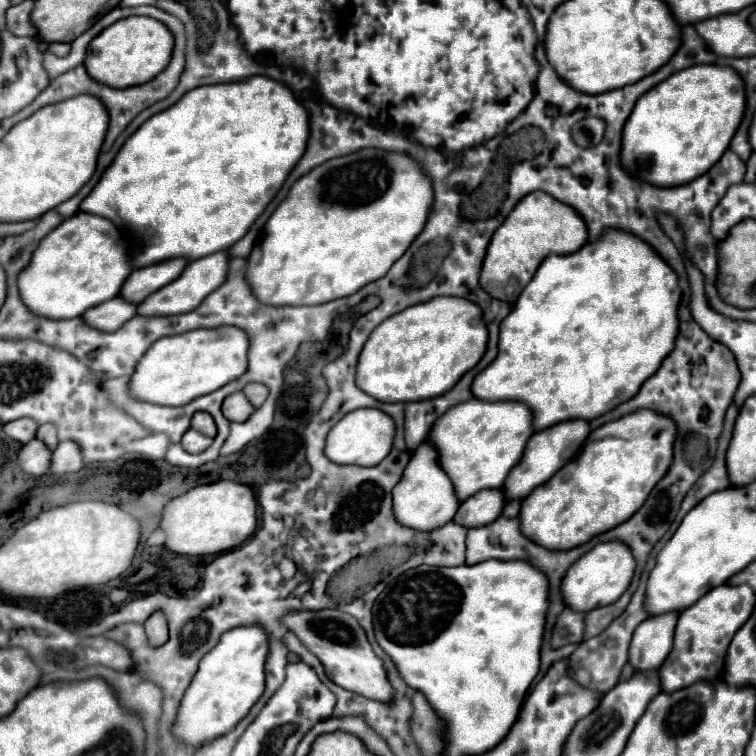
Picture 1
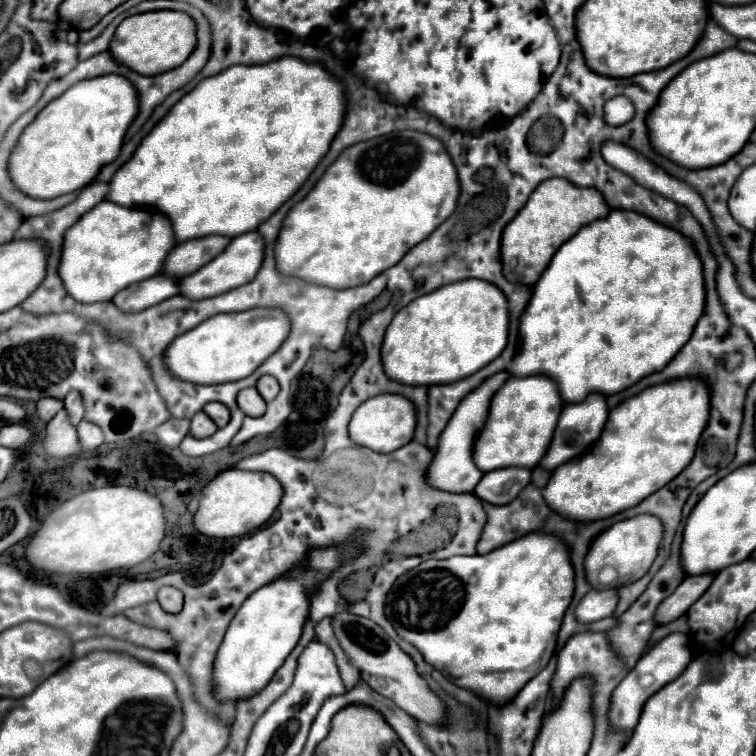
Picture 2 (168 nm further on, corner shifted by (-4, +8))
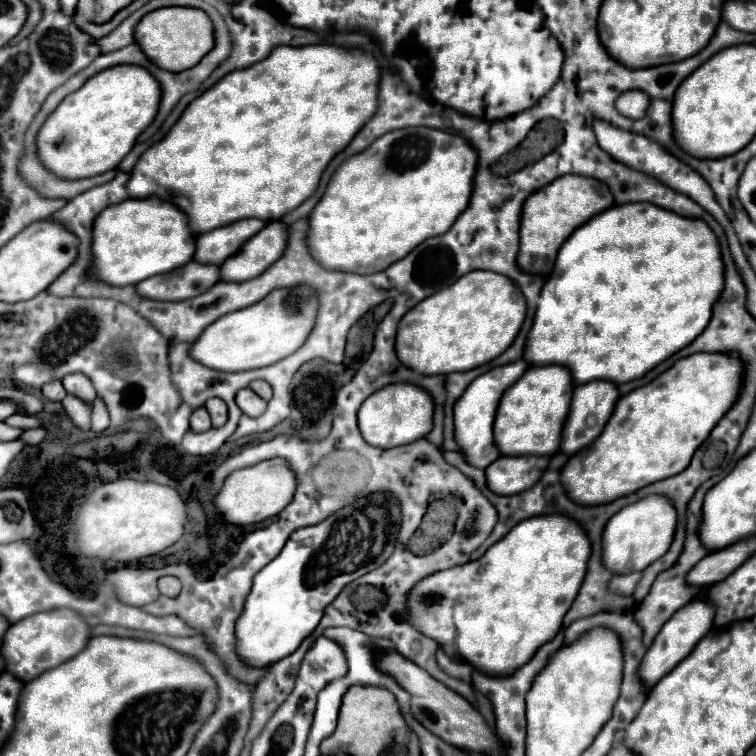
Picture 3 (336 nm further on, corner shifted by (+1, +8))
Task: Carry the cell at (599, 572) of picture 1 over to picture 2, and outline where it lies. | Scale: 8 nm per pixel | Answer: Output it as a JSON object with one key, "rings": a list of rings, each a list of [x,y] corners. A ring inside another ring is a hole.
{"rings":[[[634,516],[622,522],[616,522],[614,526],[610,526],[606,532],[602,532],[590,546],[586,558],[584,558],[584,572],[586,572],[586,580],[594,590],[606,590],[606,588],[620,588],[620,586],[628,586],[636,580],[640,580],[648,568],[652,566],[658,546],[662,540],[662,524],[660,520],[656,520],[656,516]],[[602,568],[614,568],[618,572],[618,578],[610,584],[600,584],[598,582],[598,574]]]}

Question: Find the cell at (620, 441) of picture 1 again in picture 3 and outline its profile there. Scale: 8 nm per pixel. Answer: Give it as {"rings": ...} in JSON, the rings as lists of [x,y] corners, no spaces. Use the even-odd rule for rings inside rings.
{"rings":[[[699,352],[677,360],[653,382],[621,396],[601,436],[591,446],[571,456],[567,466],[561,470],[561,480],[565,484],[567,494],[573,496],[577,504],[607,504],[635,492],[637,488],[643,488],[647,484],[675,476],[677,472],[685,470],[691,462],[693,452],[705,442],[705,438],[721,420],[721,416],[725,416],[725,412],[735,404],[741,392],[741,380],[745,378],[743,370],[745,368],[741,368],[741,360],[737,360],[737,356]]]}

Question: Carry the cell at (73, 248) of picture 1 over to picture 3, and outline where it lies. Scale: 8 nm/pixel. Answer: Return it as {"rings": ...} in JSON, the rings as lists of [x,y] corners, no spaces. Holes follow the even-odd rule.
{"rings":[[[149,196],[141,200],[129,198],[121,204],[109,206],[97,216],[93,226],[93,256],[95,256],[93,276],[113,286],[129,286],[149,276],[171,272],[173,268],[179,268],[181,264],[193,260],[193,254],[195,254],[195,234],[189,228],[187,214],[181,212],[181,208],[177,208],[175,204],[161,200],[159,196]]]}

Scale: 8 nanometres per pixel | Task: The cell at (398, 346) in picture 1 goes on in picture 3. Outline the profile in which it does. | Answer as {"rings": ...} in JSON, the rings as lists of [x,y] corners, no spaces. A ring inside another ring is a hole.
{"rings":[[[473,270],[453,286],[425,298],[407,312],[397,332],[399,360],[421,374],[451,374],[473,370],[505,352],[519,334],[527,314],[527,300],[507,276]]]}

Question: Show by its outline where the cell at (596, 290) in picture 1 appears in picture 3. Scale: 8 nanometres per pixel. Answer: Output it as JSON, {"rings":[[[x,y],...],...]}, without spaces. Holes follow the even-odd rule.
{"rings":[[[655,204],[613,206],[605,212],[601,212],[599,216],[593,216],[593,220],[585,222],[581,228],[577,228],[561,246],[561,250],[557,254],[555,268],[549,274],[549,278],[541,290],[541,298],[539,298],[539,306],[537,306],[537,314],[535,314],[535,324],[531,328],[523,358],[533,366],[563,364],[573,372],[575,384],[585,384],[591,380],[609,380],[615,384],[623,384],[623,382],[643,378],[657,364],[661,364],[663,360],[673,356],[677,350],[685,348],[687,344],[691,344],[695,340],[695,336],[707,328],[707,324],[713,316],[713,304],[717,302],[717,296],[721,296],[721,292],[725,288],[723,272],[725,272],[725,264],[721,258],[719,240],[703,220],[689,220],[685,216],[677,216],[675,212],[665,212],[665,208],[657,208]]]}

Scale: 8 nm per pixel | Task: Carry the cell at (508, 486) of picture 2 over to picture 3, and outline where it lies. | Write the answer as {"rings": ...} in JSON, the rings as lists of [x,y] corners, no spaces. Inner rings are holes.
{"rings":[[[499,456],[489,464],[487,484],[495,494],[509,496],[531,488],[547,470],[551,456]]]}

